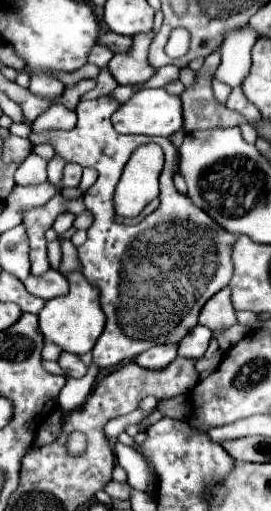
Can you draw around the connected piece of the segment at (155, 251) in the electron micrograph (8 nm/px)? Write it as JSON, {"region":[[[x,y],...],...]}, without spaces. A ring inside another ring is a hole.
{"region":[[[100,97],[94,101],[80,101],[76,113],[78,123],[72,131],[50,131],[44,135],[30,133],[32,143],[50,143],[54,145],[54,151],[62,155],[66,162],[78,163],[82,167],[96,169],[98,181],[83,194],[86,209],[94,215],[94,221],[88,229],[88,239],[82,247],[78,247],[78,257],[82,263],[82,275],[90,279],[90,285],[100,289],[100,305],[106,315],[106,325],[102,335],[98,337],[92,353],[94,363],[102,369],[114,367],[126,361],[132,361],[138,353],[144,353],[146,349],[160,345],[160,343],[172,343],[178,345],[186,333],[198,323],[198,313],[204,307],[204,303],[224,289],[232,277],[232,243],[236,241],[236,235],[224,231],[214,219],[210,219],[202,209],[198,209],[190,199],[174,187],[172,175],[176,171],[176,157],[178,149],[166,139],[166,137],[144,137],[144,135],[122,135],[118,133],[110,117],[120,105],[112,97]],[[144,143],[158,143],[166,155],[166,163],[160,177],[160,207],[144,217],[138,225],[120,225],[116,223],[116,211],[114,211],[114,192],[122,175],[126,161],[130,159],[132,149]]]}

